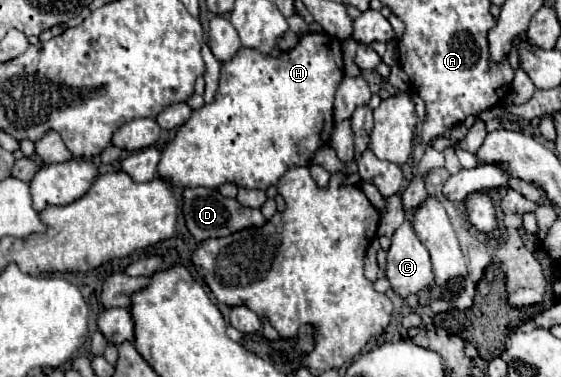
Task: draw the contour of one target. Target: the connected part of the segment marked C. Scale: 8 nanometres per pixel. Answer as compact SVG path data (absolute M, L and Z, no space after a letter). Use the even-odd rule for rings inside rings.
M405 219L391 235L385 275L391 283L393 293L399 297L417 293L433 283L433 265L429 251L415 235L409 219Z

